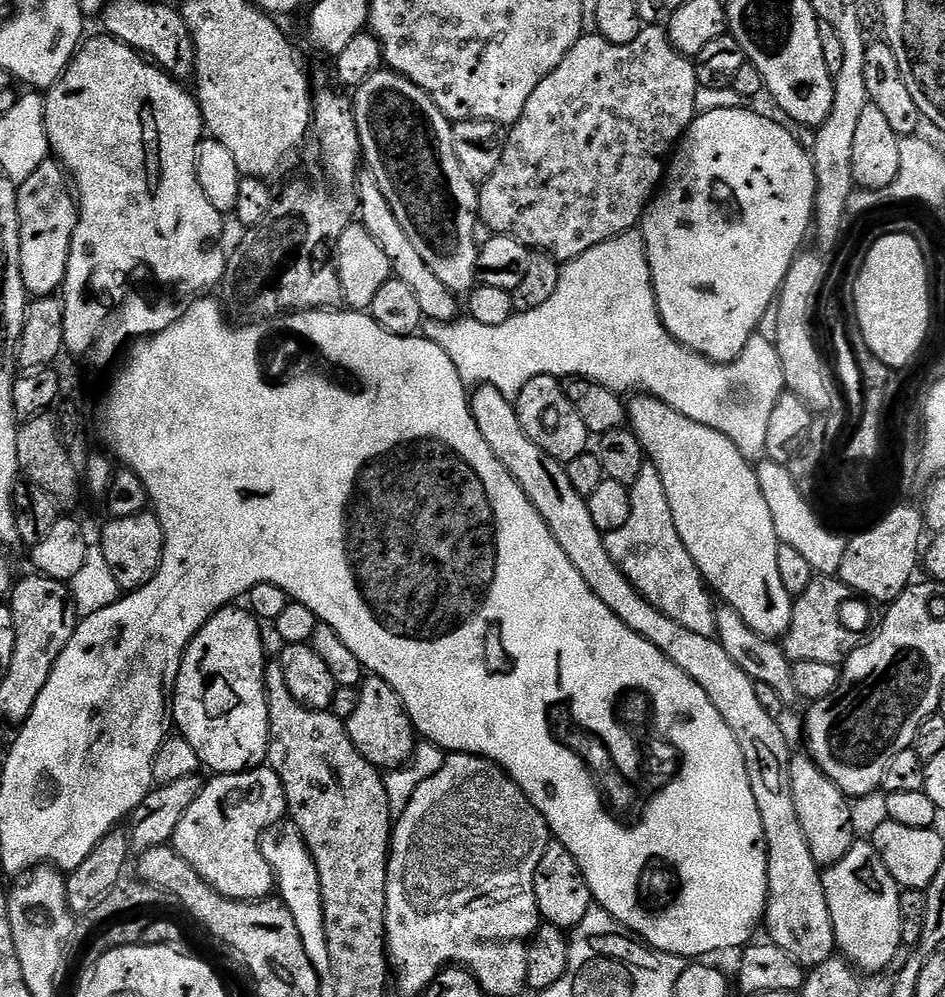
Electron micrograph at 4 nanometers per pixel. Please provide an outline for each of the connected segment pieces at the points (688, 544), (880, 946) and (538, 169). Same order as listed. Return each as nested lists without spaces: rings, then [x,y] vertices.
[[[636,394],[627,401],[626,404],[626,424],[627,427],[636,436],[636,441],[644,447],[644,454],[647,463],[655,468],[658,478],[662,484],[662,490],[666,496],[668,509],[672,511],[672,525],[676,527],[678,538],[682,542],[684,549],[690,554],[690,558],[695,562],[696,568],[701,574],[701,577],[709,589],[713,593],[716,592],[724,599],[723,603],[735,612],[736,616],[742,623],[754,634],[765,638],[780,638],[787,632],[792,617],[792,606],[794,603],[793,597],[788,595],[786,586],[782,586],[782,578],[778,570],[778,562],[780,561],[781,545],[776,538],[776,531],[772,522],[772,515],[769,512],[769,507],[766,506],[764,495],[760,492],[760,483],[756,478],[756,468],[753,465],[748,465],[748,460],[743,456],[741,445],[735,444],[730,438],[726,438],[718,430],[714,430],[705,424],[694,422],[690,418],[686,418],[682,414],[678,414],[672,408],[661,403],[660,400],[655,400],[647,394]]]
[[[853,843],[851,850],[849,850],[848,853],[838,861],[838,863],[831,865],[831,867],[823,873],[822,879],[824,881],[824,897],[826,898],[826,906],[832,915],[833,937],[836,939],[836,948],[838,949],[839,955],[843,957],[843,959],[847,960],[848,963],[852,965],[853,969],[860,974],[863,974],[863,972],[880,972],[883,968],[888,967],[891,964],[892,959],[895,958],[896,951],[901,951],[902,948],[900,942],[900,894],[902,889],[899,884],[894,882],[894,878],[886,870],[884,863],[882,863],[878,858],[878,854],[873,850],[871,843]]]
[[[660,26],[641,27],[638,38],[634,42],[625,44],[611,44],[601,38],[599,34],[581,35],[577,44],[564,55],[562,62],[542,82],[538,82],[538,90],[530,94],[530,102],[526,102],[526,110],[516,119],[515,124],[507,129],[503,137],[504,149],[502,150],[502,162],[494,174],[485,180],[478,188],[478,216],[489,229],[489,233],[497,236],[509,236],[517,240],[522,246],[530,250],[543,252],[551,256],[557,262],[567,262],[586,254],[594,246],[606,242],[615,236],[621,236],[624,232],[631,232],[644,219],[644,210],[649,200],[661,187],[666,161],[670,153],[675,149],[681,136],[687,132],[696,119],[696,66],[689,57],[680,55],[668,41],[665,29]]]

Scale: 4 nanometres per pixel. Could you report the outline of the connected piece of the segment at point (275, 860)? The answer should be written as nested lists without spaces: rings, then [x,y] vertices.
[[[281,822],[260,833],[260,853],[262,858],[272,868],[274,888],[278,898],[290,910],[294,917],[294,926],[298,930],[298,938],[302,938],[302,950],[306,950],[306,958],[320,978],[332,975],[330,966],[330,950],[326,947],[326,928],[324,926],[324,907],[320,879],[316,867],[312,864],[312,855],[299,836],[296,825],[291,822]]]

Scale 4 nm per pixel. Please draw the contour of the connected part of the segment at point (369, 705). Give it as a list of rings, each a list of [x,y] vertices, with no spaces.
[[[368,674],[360,681],[354,712],[346,722],[348,737],[353,746],[377,770],[403,768],[412,758],[418,743],[418,733],[404,709],[398,694],[382,678]]]

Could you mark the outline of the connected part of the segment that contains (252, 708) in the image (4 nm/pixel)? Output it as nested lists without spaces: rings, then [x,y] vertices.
[[[229,606],[220,612],[215,612],[213,616],[206,622],[206,626],[202,626],[202,630],[198,630],[198,634],[192,639],[184,657],[180,663],[180,669],[176,675],[174,691],[170,696],[170,716],[176,720],[175,731],[179,735],[186,738],[186,742],[190,742],[190,746],[194,746],[194,754],[198,754],[201,765],[205,769],[209,768],[212,774],[227,774],[229,772],[246,772],[249,768],[263,765],[268,758],[268,693],[264,690],[264,669],[266,667],[266,659],[264,660],[264,636],[260,633],[262,628],[261,621],[257,620],[247,607]]]

